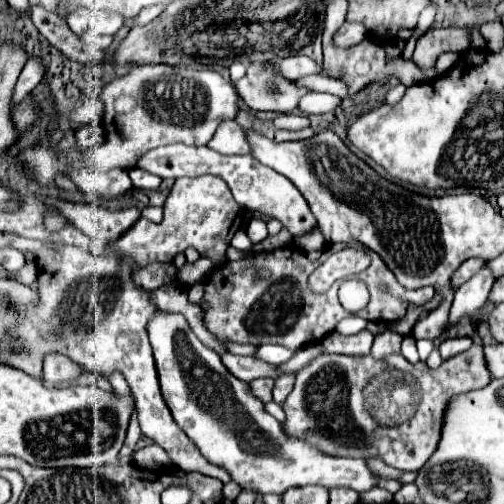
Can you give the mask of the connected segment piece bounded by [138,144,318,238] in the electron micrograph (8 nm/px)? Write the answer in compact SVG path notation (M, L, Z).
M170 144L170 146L160 146L150 150L148 154L144 154L138 160L138 168L152 172L160 178L182 178L182 176L190 176L190 178L198 178L204 174L212 174L222 178L228 188L234 194L234 200L250 210L262 212L268 218L276 218L282 222L282 226L296 238L296 236L304 236L308 232L312 232L314 228L318 228L316 218L312 216L312 210L308 206L308 202L304 200L304 196L300 194L300 190L296 190L296 186L282 174L278 174L276 170L256 162L256 158L252 158L250 154L244 156L224 156L218 154L214 150L210 150L208 146L184 146L184 144Z

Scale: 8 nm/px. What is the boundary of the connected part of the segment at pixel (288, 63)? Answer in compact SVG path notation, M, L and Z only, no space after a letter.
M288 56L282 60L272 62L276 64L274 68L288 80L296 80L300 76L308 76L308 74L320 74L322 66L318 66L314 60L310 60L308 56Z

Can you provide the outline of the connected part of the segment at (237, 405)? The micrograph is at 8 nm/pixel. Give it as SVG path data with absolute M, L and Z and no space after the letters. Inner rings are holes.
M158 310L148 324L148 334L154 350L160 390L174 422L208 462L224 468L242 488L262 494L282 494L294 486L320 484L326 488L346 486L356 492L364 492L378 484L364 460L330 456L306 440L284 434L280 422L270 416L264 410L264 402L252 394L250 384L234 378L226 370L220 356L194 336L182 314ZM226 400L232 400L232 426L220 420L214 410L202 408L222 406L224 412Z

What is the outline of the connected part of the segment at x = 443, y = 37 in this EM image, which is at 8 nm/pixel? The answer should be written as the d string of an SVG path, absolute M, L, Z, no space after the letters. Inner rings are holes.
M434 28L428 34L420 36L412 54L412 62L422 68L430 70L436 64L436 58L442 52L466 52L470 42L468 28Z

